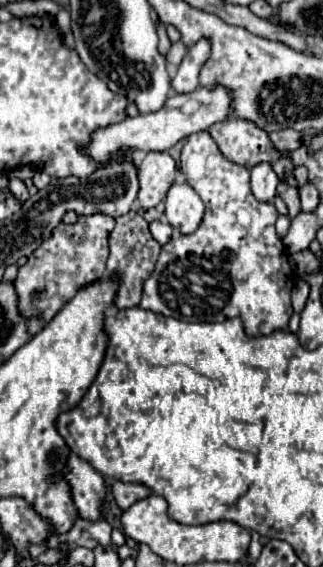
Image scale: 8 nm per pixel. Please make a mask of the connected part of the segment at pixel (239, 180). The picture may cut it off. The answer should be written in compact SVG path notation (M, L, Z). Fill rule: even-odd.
M207 131L193 133L181 151L181 171L187 183L205 203L205 217L199 229L191 235L181 235L171 239L161 247L155 271L143 285L143 297L139 307L173 317L179 321L225 321L231 317L241 317L247 335L259 337L269 335L277 329L287 329L291 307L291 289L295 285L295 273L289 265L289 255L283 241L275 233L277 211L273 203L257 201L249 187L249 169L229 161L211 139Z

